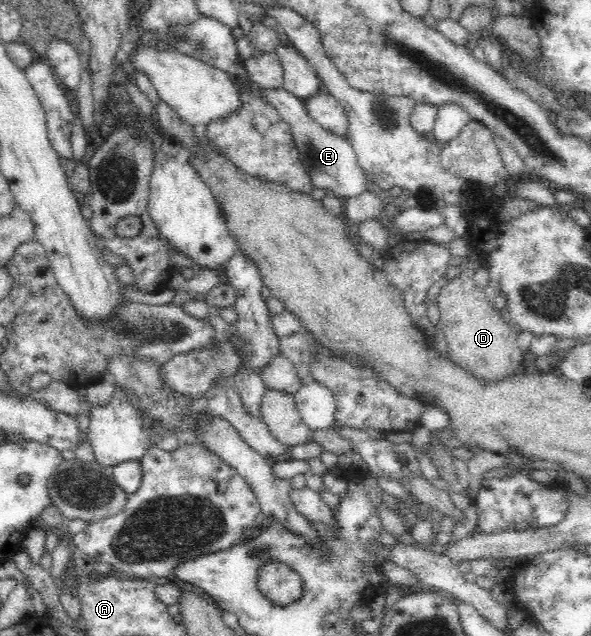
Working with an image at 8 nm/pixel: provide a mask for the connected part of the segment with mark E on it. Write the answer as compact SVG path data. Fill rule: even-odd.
M259 87L263 98L280 113L280 116L290 125L292 141L298 150L300 163L304 167L303 172L307 172L313 189L324 189L328 194L334 194L336 198L354 198L370 192L368 190L370 179L366 177L362 168L358 164L357 154L353 146L344 136L338 136L324 130L320 124L307 113L305 103L290 94L284 88L265 89Z

